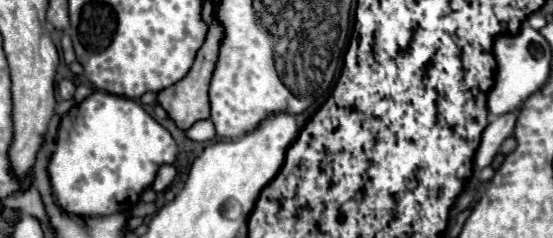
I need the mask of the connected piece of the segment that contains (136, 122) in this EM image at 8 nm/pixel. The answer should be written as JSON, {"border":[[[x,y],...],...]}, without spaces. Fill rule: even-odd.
{"border":[[[96,90],[62,116],[56,150],[48,168],[54,194],[62,210],[80,216],[106,216],[114,212],[132,212],[132,208],[140,202],[142,192],[154,182],[158,168],[164,164],[174,164],[176,154],[178,146],[170,132],[162,128],[150,114],[146,114],[142,106],[128,98]]]}

